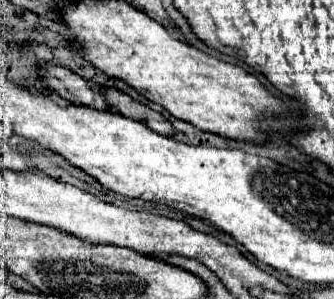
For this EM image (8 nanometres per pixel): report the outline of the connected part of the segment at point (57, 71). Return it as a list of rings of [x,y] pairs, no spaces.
[[[47,65],[43,79],[49,89],[79,107],[91,107],[97,111],[111,111],[105,93],[99,87],[91,87],[87,79],[75,75],[73,71],[57,65]]]

